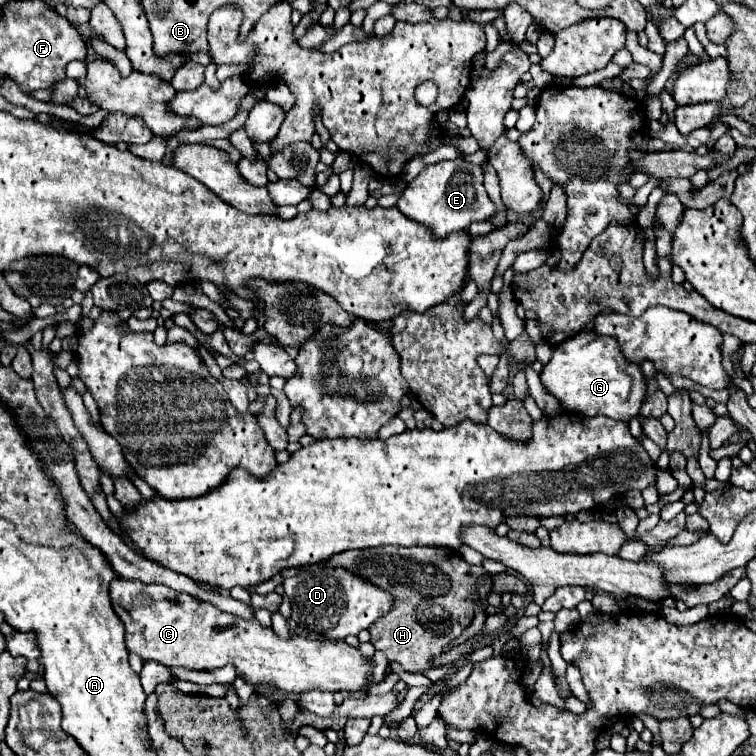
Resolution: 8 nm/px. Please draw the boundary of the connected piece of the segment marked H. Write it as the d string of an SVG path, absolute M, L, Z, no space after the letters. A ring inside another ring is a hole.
M380 546L380 548L368 548L368 550L348 550L342 554L336 554L334 558L328 560L334 568L346 568L352 574L358 574L372 584L388 590L394 598L396 604L392 612L388 612L384 618L376 620L370 626L370 636L372 644L376 650L384 652L388 662L398 662L404 666L408 672L422 672L424 668L430 666L430 656L442 654L442 648L458 638L466 626L470 626L474 618L474 600L480 600L476 594L476 580L484 576L482 566L472 566L468 564L458 550L448 550L448 548L432 548L432 546Z

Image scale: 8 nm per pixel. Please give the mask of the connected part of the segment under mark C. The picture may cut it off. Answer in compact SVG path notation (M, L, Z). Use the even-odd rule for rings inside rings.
M112 580L110 600L114 612L126 628L126 648L144 662L154 660L166 666L182 666L198 672L212 672L226 664L236 668L236 676L258 686L276 686L288 694L320 688L326 692L342 692L346 696L362 696L368 692L366 676L372 660L364 658L358 648L346 642L312 640L304 636L280 638L272 628L264 628L256 618L244 620L202 602L190 594L176 592L160 584L144 584L136 580Z

